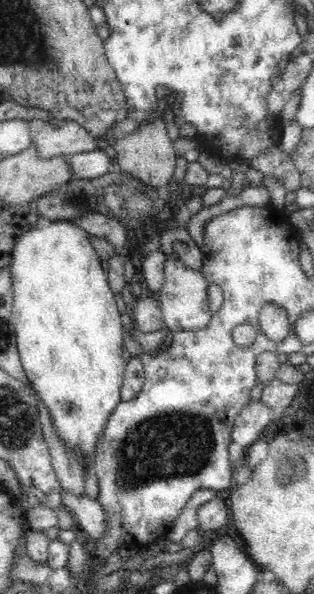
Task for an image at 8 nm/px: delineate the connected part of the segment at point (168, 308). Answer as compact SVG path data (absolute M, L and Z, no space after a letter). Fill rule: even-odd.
M164 258L164 283L158 290L159 306L162 310L165 328L172 332L179 330L197 331L211 322L213 311L208 305L208 289L212 287L203 271L185 266L180 260Z

